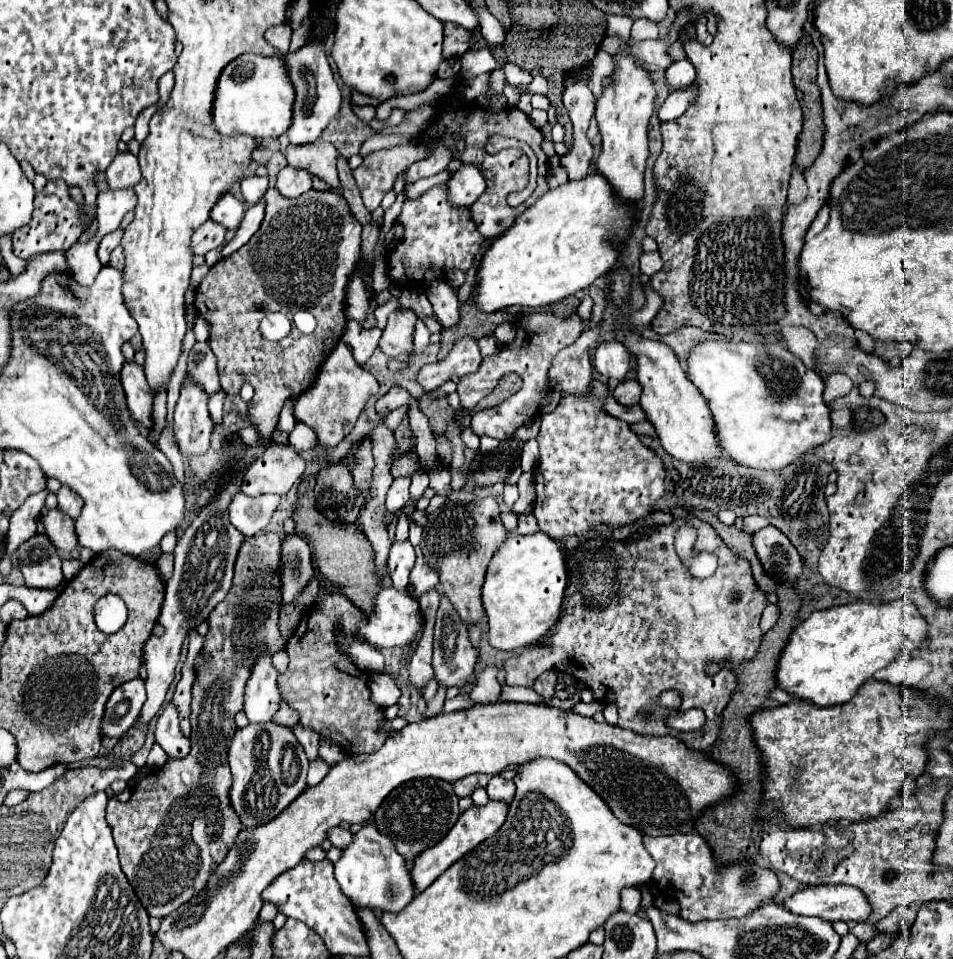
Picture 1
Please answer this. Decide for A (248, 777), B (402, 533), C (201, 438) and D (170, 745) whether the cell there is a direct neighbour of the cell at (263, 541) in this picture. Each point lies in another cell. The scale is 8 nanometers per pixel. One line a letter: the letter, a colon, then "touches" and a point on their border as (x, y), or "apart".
A: touches (232, 782)
B: apart
C: apart
D: touches (183, 756)

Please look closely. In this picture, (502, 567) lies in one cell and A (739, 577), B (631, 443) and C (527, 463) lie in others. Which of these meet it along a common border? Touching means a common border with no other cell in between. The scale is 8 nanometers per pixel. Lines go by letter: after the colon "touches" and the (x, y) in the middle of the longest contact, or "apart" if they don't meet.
A: touches (561, 608)
B: touches (549, 534)
C: apart

